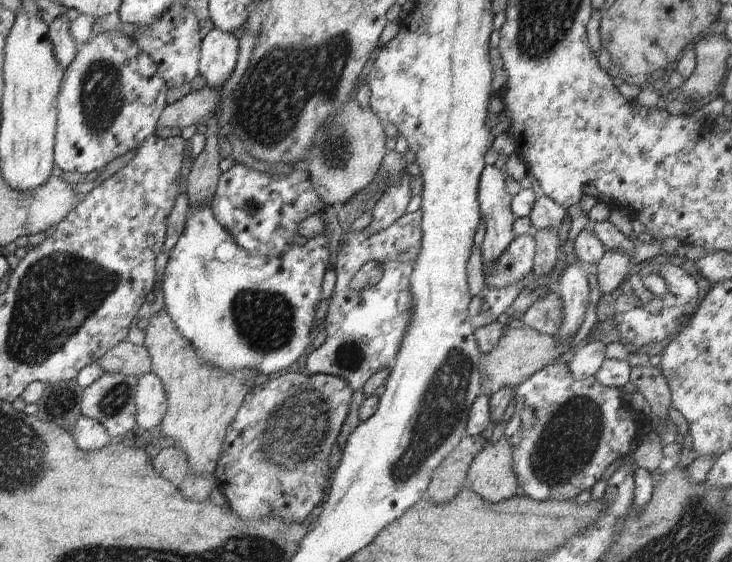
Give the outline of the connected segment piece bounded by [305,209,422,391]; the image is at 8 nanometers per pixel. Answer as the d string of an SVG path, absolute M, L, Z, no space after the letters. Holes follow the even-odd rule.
M421 210L413 213L404 213L396 219L388 228L379 233L369 235L362 231L345 230L342 238L347 239L346 244L339 248L336 259L336 283L331 295L330 304L326 318L321 321L319 327L326 330L327 339L325 342L306 358L305 367L312 375L328 374L342 378L348 386L357 391L362 389L365 382L376 371L382 369L390 370L395 363L398 349L407 331L408 323L411 321L413 300L410 292L410 275L415 267L416 257L421 249ZM376 261L383 266L383 275L376 286L358 291L349 287L349 282L353 279L360 268L367 262Z

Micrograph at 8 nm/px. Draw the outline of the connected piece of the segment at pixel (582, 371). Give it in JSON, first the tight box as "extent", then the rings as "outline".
{"extent":[567,337,607,380],"outline":[[[597,337],[592,343],[580,346],[567,363],[572,378],[580,380],[580,378],[595,376],[607,358],[605,346],[606,343],[601,337]]]}

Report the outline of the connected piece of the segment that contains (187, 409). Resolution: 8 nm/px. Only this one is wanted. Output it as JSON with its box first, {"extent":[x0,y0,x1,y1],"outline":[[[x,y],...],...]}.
{"extent":[144,307,261,478],"outline":[[[164,307],[149,318],[145,333],[144,345],[151,356],[151,372],[162,381],[169,404],[160,424],[162,436],[170,436],[176,440],[176,447],[187,454],[190,468],[194,474],[213,478],[228,425],[234,420],[239,408],[243,406],[245,396],[250,392],[252,386],[255,386],[254,380],[261,380],[261,375],[252,369],[226,372],[224,369],[217,369],[215,366],[209,365],[196,354],[193,346],[180,334]]]}

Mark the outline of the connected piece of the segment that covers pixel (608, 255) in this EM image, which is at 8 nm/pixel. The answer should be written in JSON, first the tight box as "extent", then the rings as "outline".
{"extent":[596,250,630,296],"outline":[[[607,250],[604,253],[596,264],[598,267],[597,285],[599,285],[602,296],[606,296],[618,288],[630,270],[629,264],[630,258],[625,252]]]}

